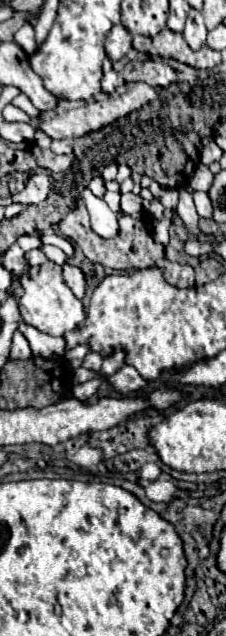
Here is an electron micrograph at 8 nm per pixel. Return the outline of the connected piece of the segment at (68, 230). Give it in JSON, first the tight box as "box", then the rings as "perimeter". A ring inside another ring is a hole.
{"box":[58,198,166,270],"perimeter":[[[82,198],[74,200],[72,210],[60,220],[58,224],[58,234],[72,240],[90,262],[98,262],[102,266],[114,268],[114,270],[128,270],[128,268],[148,268],[148,266],[166,266],[166,258],[164,258],[164,246],[156,244],[150,236],[150,218],[148,214],[142,216],[128,216],[122,212],[122,216],[118,218],[118,236],[116,238],[100,238],[92,228],[90,228],[90,218],[88,218],[88,210],[84,206]],[[146,238],[146,240],[144,240]]]}

